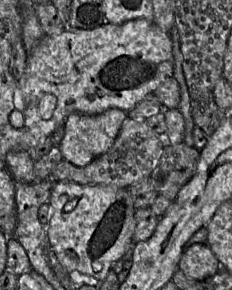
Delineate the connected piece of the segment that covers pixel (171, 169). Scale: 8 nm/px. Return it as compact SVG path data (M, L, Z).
M185 143L165 146L157 166L149 176L158 196L173 201L195 174L199 159L200 151Z

